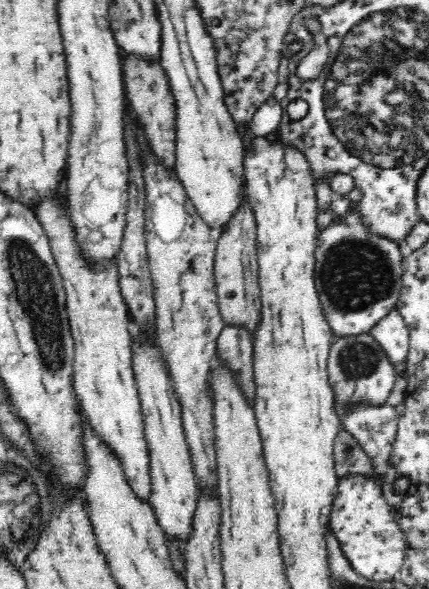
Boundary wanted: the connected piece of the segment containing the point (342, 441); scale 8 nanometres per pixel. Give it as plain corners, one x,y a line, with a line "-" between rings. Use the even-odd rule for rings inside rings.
340,430
334,440
334,467
337,477
347,473
372,475
372,466
361,446
346,430

